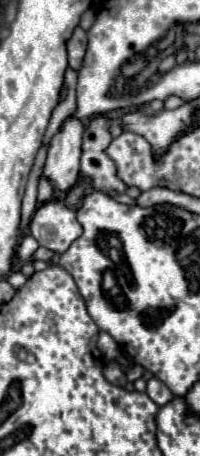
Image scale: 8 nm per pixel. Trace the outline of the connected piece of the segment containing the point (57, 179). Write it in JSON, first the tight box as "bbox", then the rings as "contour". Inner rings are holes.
{"bbox":[43,119,83,193],"contour":[[[65,119],[59,133],[51,139],[43,177],[61,193],[67,193],[79,181],[83,123],[79,119]]]}

